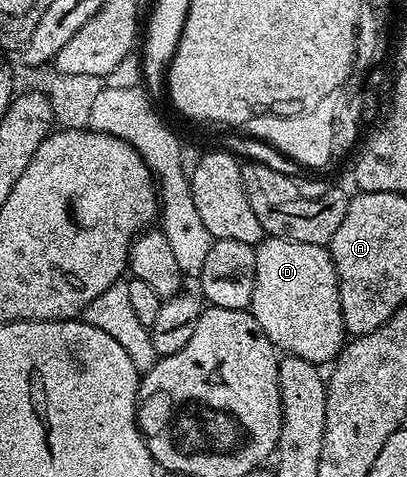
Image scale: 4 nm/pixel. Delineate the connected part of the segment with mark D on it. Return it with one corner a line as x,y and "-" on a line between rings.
265,237
256,247
256,275
250,313
254,316
254,320
258,320
262,332
266,332
266,336
277,351
301,357
302,360
315,364
331,363
346,341
338,276
331,249
318,244
302,244
285,238

